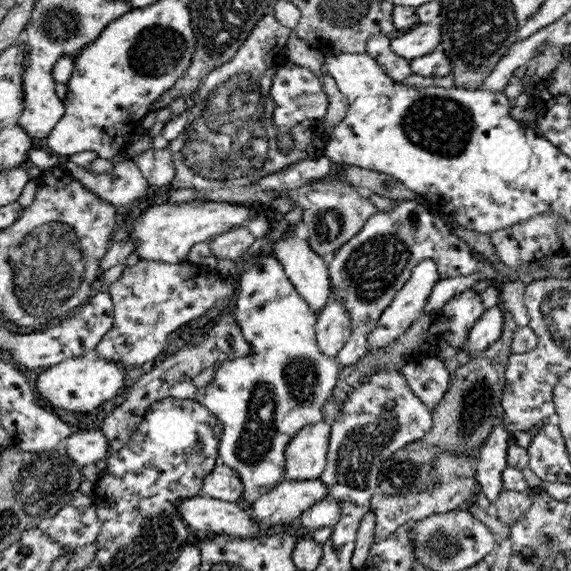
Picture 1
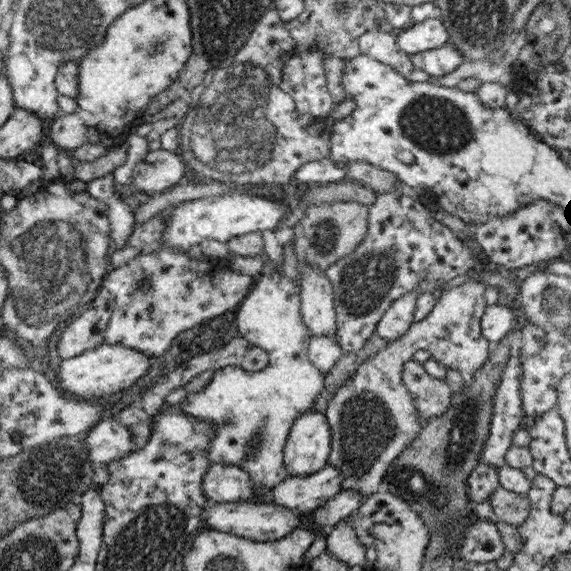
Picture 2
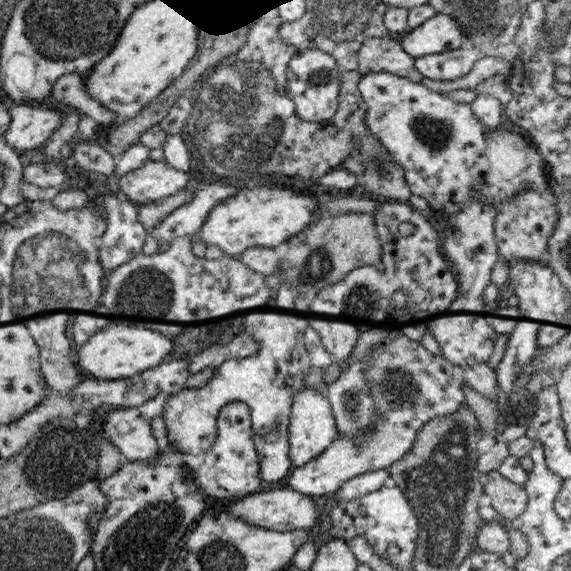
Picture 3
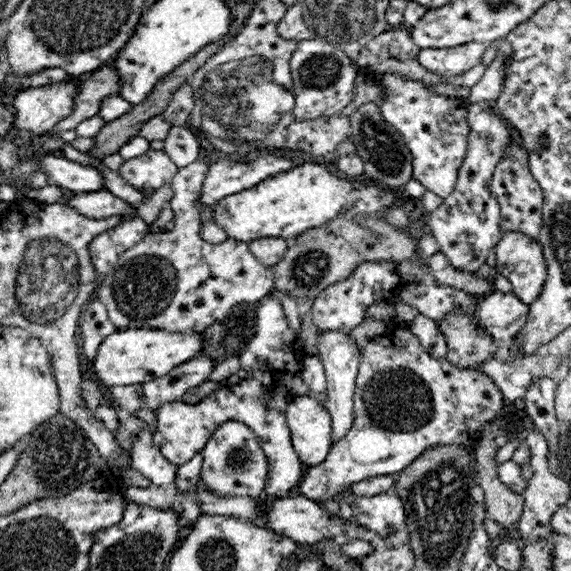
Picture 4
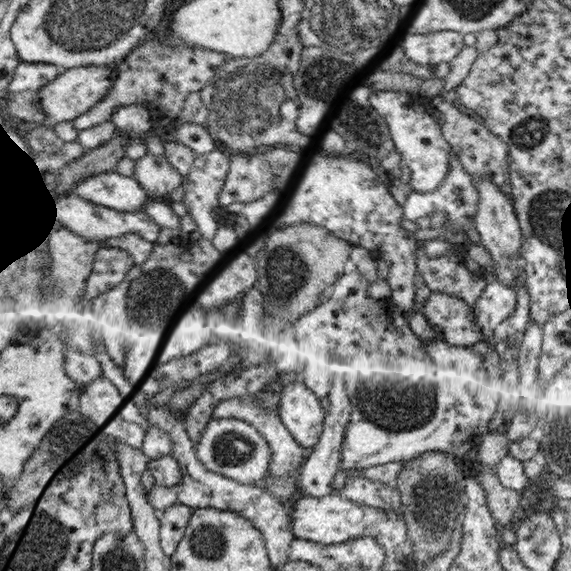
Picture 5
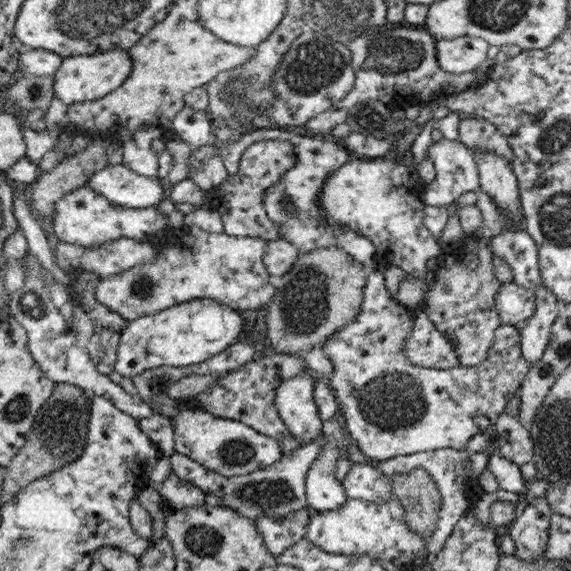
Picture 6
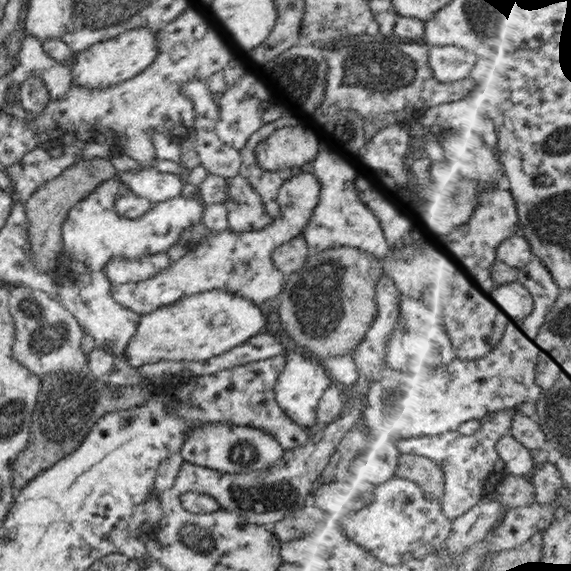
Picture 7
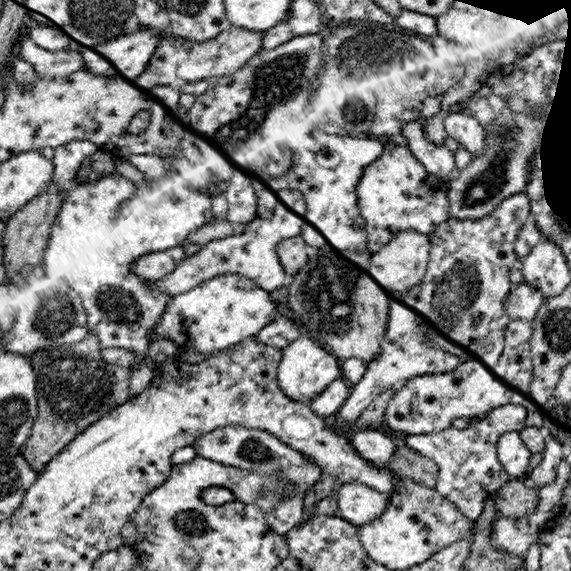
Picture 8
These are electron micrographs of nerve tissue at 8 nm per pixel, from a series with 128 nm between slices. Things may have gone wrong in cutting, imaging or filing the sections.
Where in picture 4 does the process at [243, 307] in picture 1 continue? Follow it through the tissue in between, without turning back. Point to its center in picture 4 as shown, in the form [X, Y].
[258, 395]

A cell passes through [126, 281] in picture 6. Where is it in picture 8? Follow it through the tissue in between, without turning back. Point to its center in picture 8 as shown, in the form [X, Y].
[252, 254]

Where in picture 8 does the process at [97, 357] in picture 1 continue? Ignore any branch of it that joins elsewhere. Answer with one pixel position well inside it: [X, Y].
[220, 313]

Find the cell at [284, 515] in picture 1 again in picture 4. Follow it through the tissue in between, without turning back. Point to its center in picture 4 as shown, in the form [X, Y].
[405, 401]

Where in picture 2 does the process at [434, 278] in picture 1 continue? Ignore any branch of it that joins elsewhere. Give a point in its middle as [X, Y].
[399, 318]

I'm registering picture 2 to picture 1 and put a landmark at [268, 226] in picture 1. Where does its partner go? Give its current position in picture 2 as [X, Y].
[268, 226]

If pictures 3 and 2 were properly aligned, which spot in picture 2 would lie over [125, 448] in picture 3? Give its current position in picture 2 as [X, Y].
[125, 456]

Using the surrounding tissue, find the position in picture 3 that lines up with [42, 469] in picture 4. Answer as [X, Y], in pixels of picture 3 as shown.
[42, 462]

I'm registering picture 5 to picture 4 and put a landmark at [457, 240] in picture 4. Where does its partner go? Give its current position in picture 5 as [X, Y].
[441, 233]

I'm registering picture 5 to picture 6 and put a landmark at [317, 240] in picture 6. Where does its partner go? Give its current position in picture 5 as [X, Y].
[292, 227]

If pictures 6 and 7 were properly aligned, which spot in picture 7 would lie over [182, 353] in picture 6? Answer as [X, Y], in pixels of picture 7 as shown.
[186, 352]

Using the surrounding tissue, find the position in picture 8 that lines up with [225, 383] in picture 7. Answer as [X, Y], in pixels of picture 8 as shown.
[230, 375]

